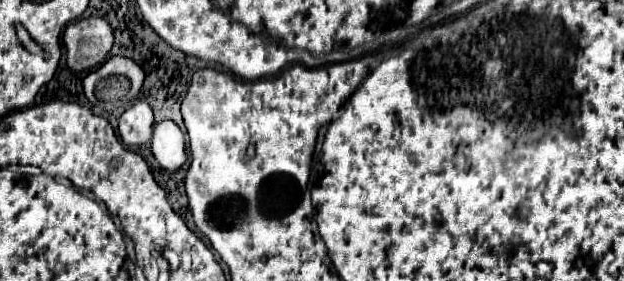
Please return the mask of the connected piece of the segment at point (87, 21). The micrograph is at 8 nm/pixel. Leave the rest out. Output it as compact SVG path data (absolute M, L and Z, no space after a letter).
M82 18L66 26L64 46L68 66L82 72L102 64L114 44L114 30L106 18Z

